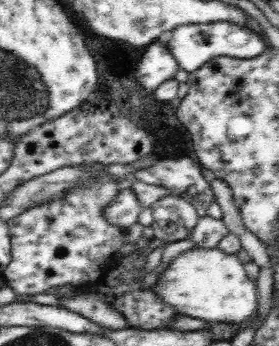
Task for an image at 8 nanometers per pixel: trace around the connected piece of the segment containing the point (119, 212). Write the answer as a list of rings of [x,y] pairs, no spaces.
[[[132,189],[121,190],[108,206],[102,208],[102,213],[108,219],[108,223],[122,227],[129,227],[137,222],[138,216],[142,212],[144,212],[142,203],[138,201],[138,197]]]

